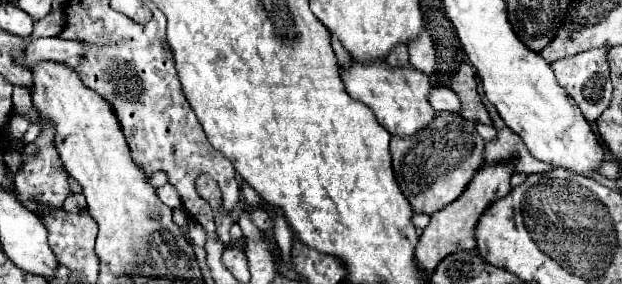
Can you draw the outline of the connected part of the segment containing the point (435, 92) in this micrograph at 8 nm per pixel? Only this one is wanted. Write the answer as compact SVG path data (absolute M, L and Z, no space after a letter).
M439 86L439 88L431 88L429 92L429 102L433 104L435 112L441 110L449 110L449 112L459 112L459 98L455 96L453 90Z

